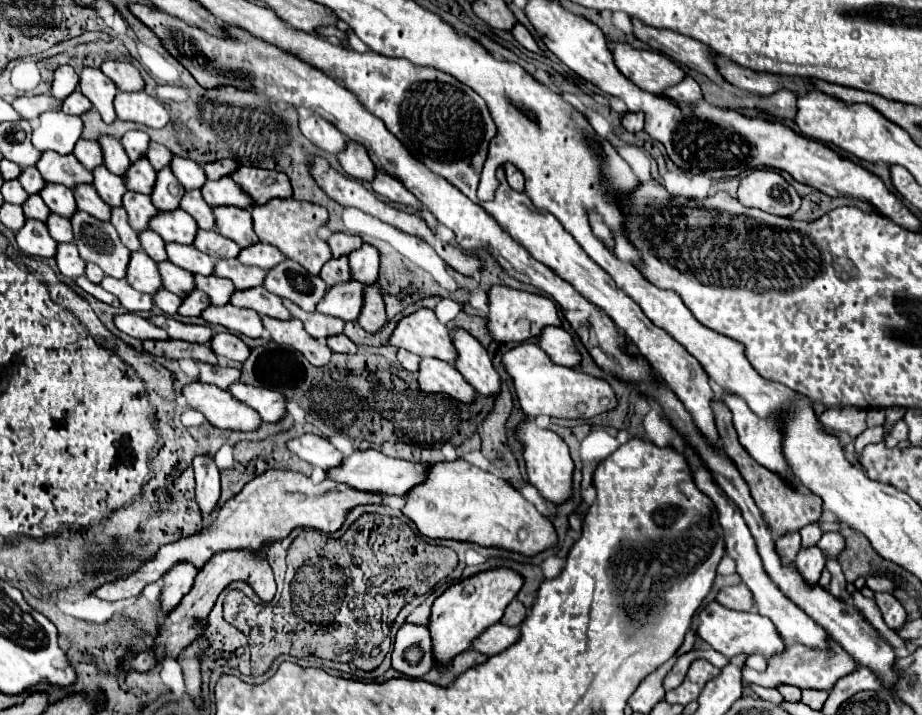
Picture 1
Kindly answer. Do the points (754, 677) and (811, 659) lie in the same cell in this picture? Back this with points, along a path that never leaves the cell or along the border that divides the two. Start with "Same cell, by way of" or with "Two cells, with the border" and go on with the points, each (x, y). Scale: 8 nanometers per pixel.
Same cell, by way of (755, 678)

